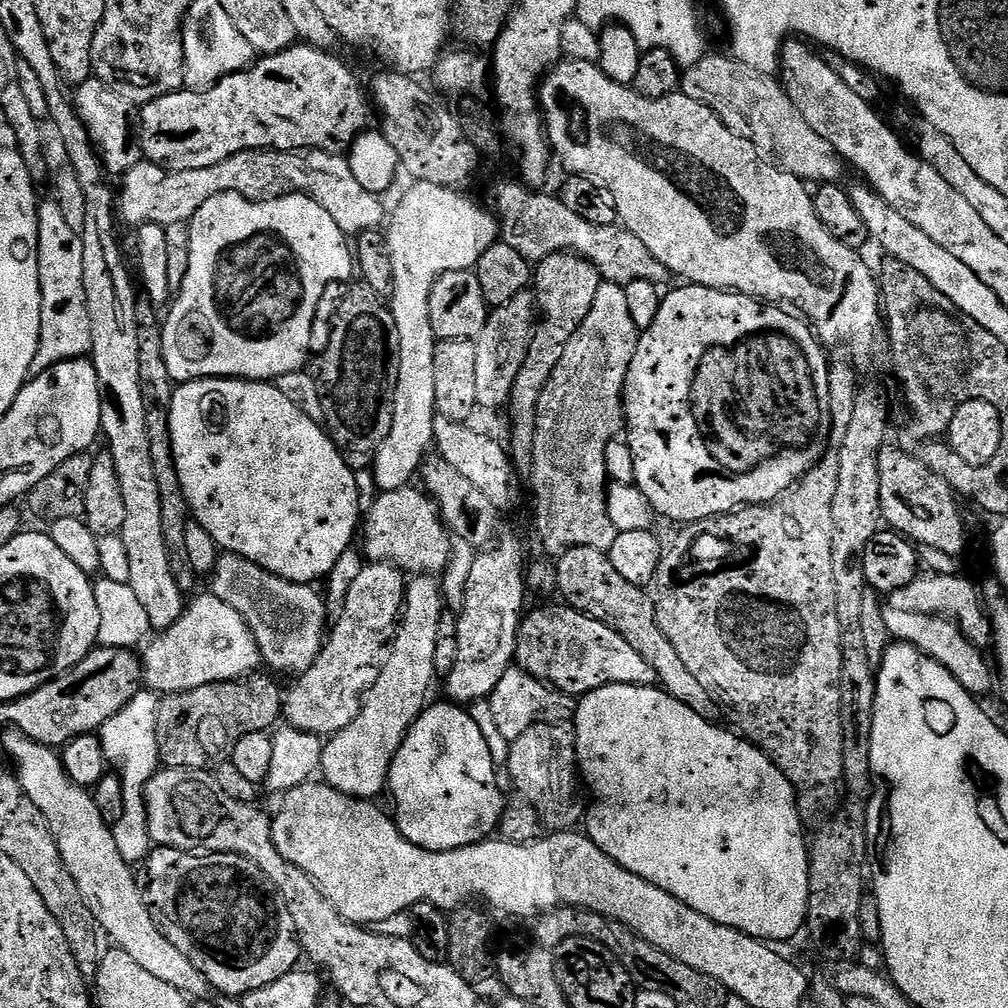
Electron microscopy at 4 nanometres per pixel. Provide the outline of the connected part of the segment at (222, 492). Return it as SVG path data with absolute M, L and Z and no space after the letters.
M205 378L203 380L189 380L181 383L179 387L173 391L172 405L170 406L170 438L172 439L172 449L174 450L174 462L176 463L176 469L178 470L178 478L182 482L182 490L186 494L186 502L188 503L188 511L191 519L196 521L202 526L202 529L206 530L206 533L210 534L210 538L215 542L216 547L224 552L232 552L236 556L246 558L250 562L254 562L258 566L262 566L268 572L274 573L276 576L280 576L283 580L292 580L295 584L312 584L323 578L327 572L332 572L336 568L336 563L344 556L344 551L352 544L352 535L357 535L358 525L362 520L362 508L360 512L360 488L356 485L356 476L352 473L353 465L349 463L343 452L336 447L336 443L332 441L332 437L328 435L327 431L321 425L316 424L307 417L306 413L300 409L300 405L290 402L286 398L285 394L282 394L277 385L272 382L257 382L254 380L246 380L243 378Z

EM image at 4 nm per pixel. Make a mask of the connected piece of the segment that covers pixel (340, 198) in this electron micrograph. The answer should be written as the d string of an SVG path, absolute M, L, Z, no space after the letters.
M248 149L229 160L215 164L212 167L202 168L184 168L177 169L180 176L192 176L192 211L196 213L201 208L202 203L211 197L216 197L224 192L236 192L248 200L273 200L286 195L295 195L302 193L318 202L320 206L334 222L337 222L339 228L347 236L357 236L361 232L369 231L381 227L386 220L386 208L379 201L379 195L375 192L366 190L364 186L359 185L352 171L349 170L347 159L335 152L326 152L320 149L309 149L306 153L280 152L272 149Z

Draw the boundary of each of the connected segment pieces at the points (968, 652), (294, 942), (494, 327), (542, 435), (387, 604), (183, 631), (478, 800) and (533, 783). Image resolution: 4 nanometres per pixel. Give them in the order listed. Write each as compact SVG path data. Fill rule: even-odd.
M885 607L886 630L893 641L902 644L912 644L919 652L925 652L930 658L934 658L958 682L967 692L977 698L984 698L988 691L994 688L994 672L984 661L985 653L976 645L971 644L960 632L960 627L953 621L942 616L927 616L926 614L910 614L906 610L894 610ZM992 671L992 672L991 672Z
M285 908L278 914L278 922L282 922L280 938L278 938L278 942L274 944L272 952L270 952L264 960L260 960L260 962L254 964L254 966L252 966L252 964L242 964L242 966L230 964L230 968L228 968L228 962L220 964L218 960L206 956L204 950L198 948L198 944L200 944L198 938L196 938L192 932L184 932L184 926L182 926L182 924L178 926L178 914L173 914L170 917L171 927L179 933L178 940L180 949L188 953L190 962L194 962L194 966L198 966L198 970L202 970L202 974L212 984L213 989L215 989L217 993L224 992L220 994L228 998L243 998L247 996L249 992L258 990L270 982L278 982L278 978L282 978L287 972L293 971L293 969L299 965L296 963L302 960L302 949L299 940L296 939L294 922Z
M528 290L514 294L514 298L510 298L510 302L489 311L486 326L482 330L482 334L477 336L474 341L478 354L478 398L476 403L481 409L500 408L503 404L505 407L509 403L512 395L512 383L518 378L518 370L522 370L522 362L528 353L528 347L532 341L532 334L536 331L537 323L538 305L535 295Z
M602 282L598 286L598 294L594 294L594 306L590 306L590 314L586 314L582 326L578 326L578 330L570 338L570 342L562 354L562 362L558 362L558 366L554 366L554 374L547 386L544 387L544 393L538 402L536 433L534 434L534 446L532 447L532 467L530 469L530 475L532 475L530 492L531 495L532 492L536 495L536 532L540 535L545 550L553 552L553 554L567 552L569 548L593 548L599 552L608 553L614 546L618 535L614 522L610 522L610 514L608 513L610 481L606 470L606 446L611 440L615 440L621 435L626 424L624 418L624 383L626 382L626 374L630 370L630 362L634 358L636 344L640 341L640 332L634 326L634 318L630 318L629 304L626 303L624 290L625 285L622 284Z
M368 562L365 565L365 568L353 578L352 585L344 596L344 609L341 610L337 620L335 617L318 658L306 671L299 673L297 680L300 681L289 692L287 689L283 697L283 719L300 733L309 732L321 738L331 738L346 726L350 726L350 722L358 718L366 693L380 677L380 670L386 659L386 641L402 616L406 576L395 564Z
M211 594L199 596L195 597L197 600L193 604L191 601L185 607L182 618L178 618L178 622L174 622L169 628L163 629L162 634L153 635L147 641L148 649L142 652L143 683L157 694L189 692L198 686L217 684L223 680L239 680L255 673L259 669L256 667L261 667L262 661L258 642L254 638L250 626L246 626L242 614L238 614L238 610L234 610L234 606L226 606L226 602L222 602L217 596Z
M455 702L443 703L433 703L421 712L402 746L396 751L390 773L390 792L396 795L396 827L411 844L431 852L465 848L489 839L499 829L506 799L506 792L500 789L500 780L496 777L496 760L492 757L492 748L479 722L468 713L471 711L461 705Z
M568 722L535 724L522 738L511 741L509 748L508 772L516 783L515 791L534 806L541 825L552 832L575 829L586 812L585 805L580 805L582 780L576 763L575 727Z

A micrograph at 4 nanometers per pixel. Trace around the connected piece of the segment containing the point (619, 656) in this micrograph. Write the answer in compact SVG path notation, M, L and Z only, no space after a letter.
M564 607L568 608L556 608L553 612L544 608L529 611L521 619L520 636L516 639L519 667L569 698L579 698L607 684L652 686L657 683L651 662L640 653L637 645L626 642L620 632L604 621L595 620L575 607Z

